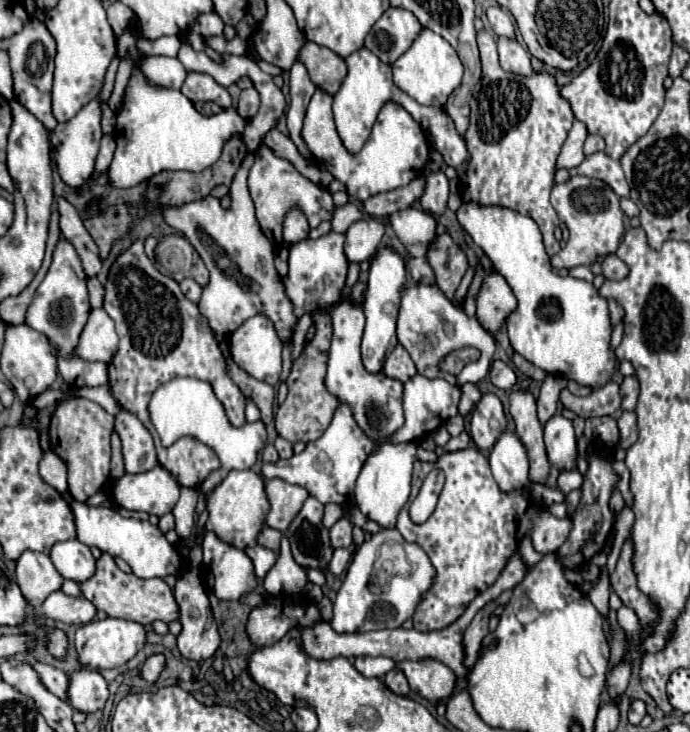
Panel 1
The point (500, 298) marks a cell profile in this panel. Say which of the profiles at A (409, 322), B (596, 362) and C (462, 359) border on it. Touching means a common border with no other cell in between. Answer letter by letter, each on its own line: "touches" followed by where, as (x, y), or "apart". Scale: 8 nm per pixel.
A: touches (484, 328)
B: touches (510, 288)
C: apart

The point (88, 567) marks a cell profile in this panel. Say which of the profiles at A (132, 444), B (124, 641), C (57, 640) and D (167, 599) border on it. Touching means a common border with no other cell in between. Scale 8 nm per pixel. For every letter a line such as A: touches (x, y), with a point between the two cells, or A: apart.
A: apart
B: apart
C: apart
D: touches (92, 575)

